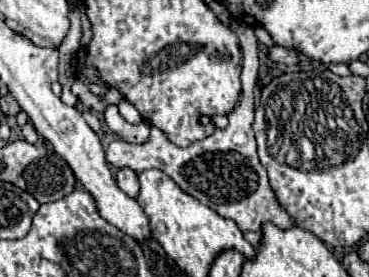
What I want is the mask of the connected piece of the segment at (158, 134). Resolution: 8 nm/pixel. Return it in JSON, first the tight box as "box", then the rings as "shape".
{"box":[106,19,294,231],"shape":[[[233,19],[230,28],[240,39],[240,47],[244,53],[244,69],[242,69],[242,89],[248,89],[248,97],[242,97],[238,107],[228,113],[228,127],[214,129],[214,133],[190,147],[176,147],[168,135],[152,127],[150,141],[144,145],[130,145],[126,141],[112,141],[106,147],[106,161],[118,169],[130,167],[136,173],[146,169],[162,169],[170,179],[178,183],[178,187],[196,197],[202,205],[210,207],[218,215],[232,219],[240,231],[258,231],[264,221],[272,221],[274,225],[286,229],[294,225],[290,215],[278,203],[274,189],[268,183],[268,173],[262,167],[258,153],[256,153],[256,139],[254,139],[254,87],[258,79],[258,39],[254,29],[243,21]]]}

